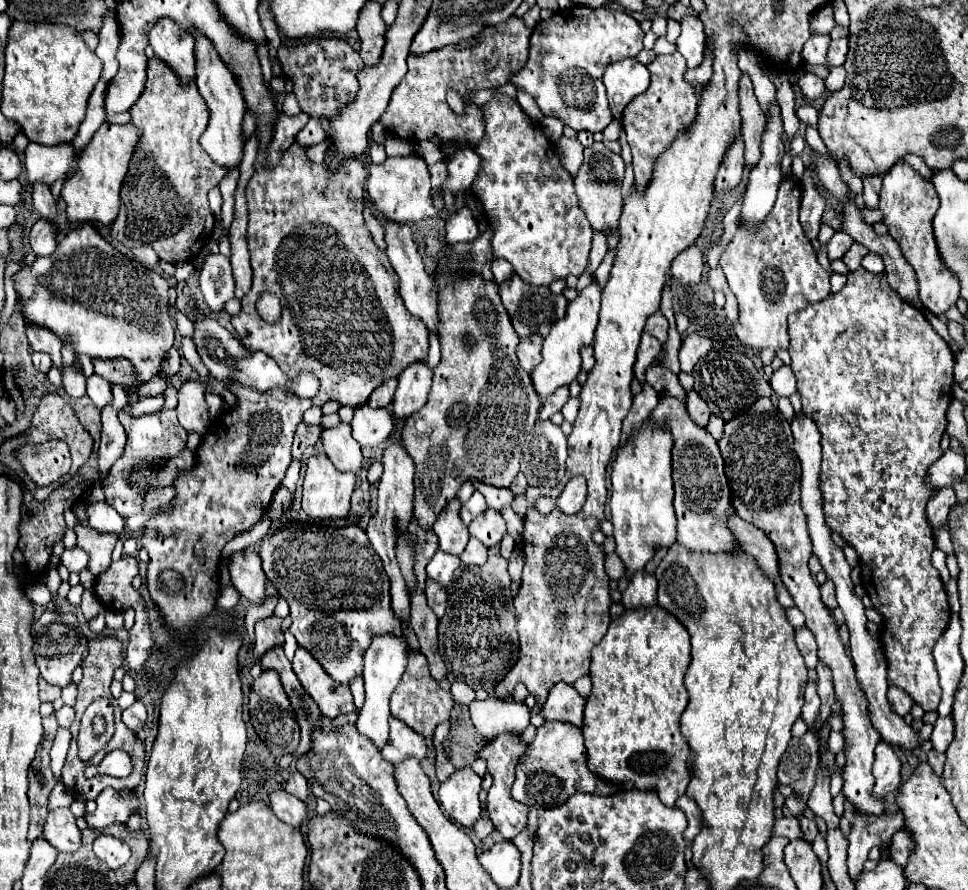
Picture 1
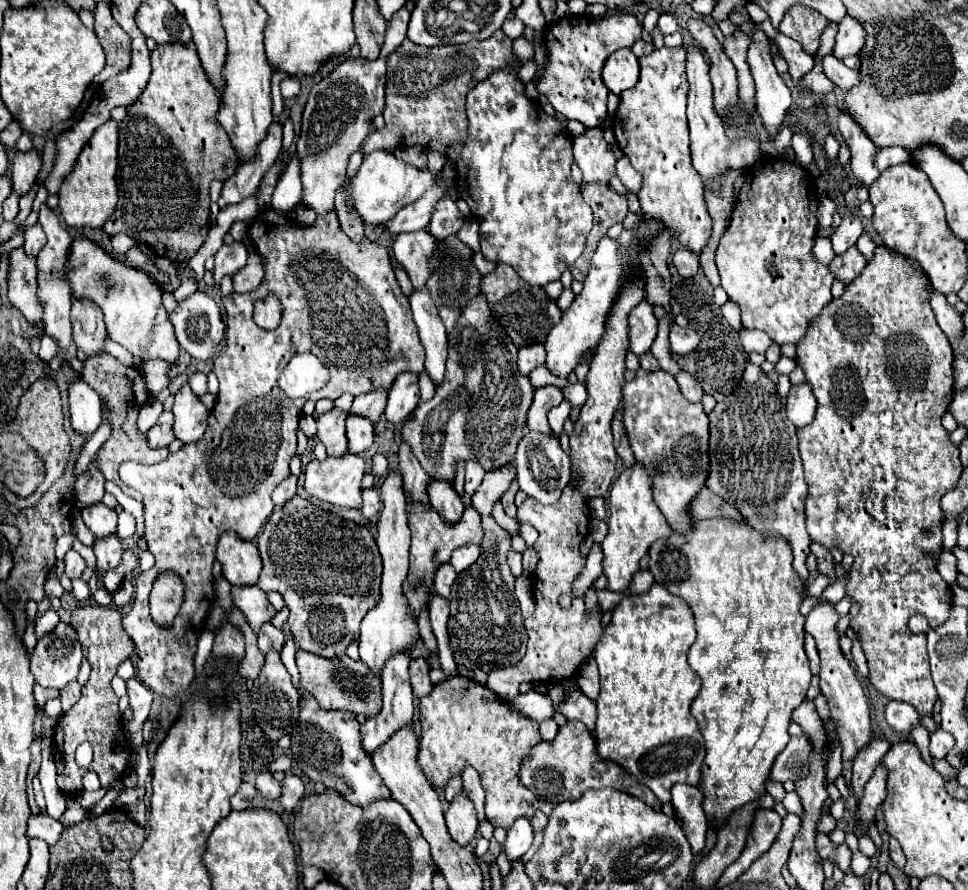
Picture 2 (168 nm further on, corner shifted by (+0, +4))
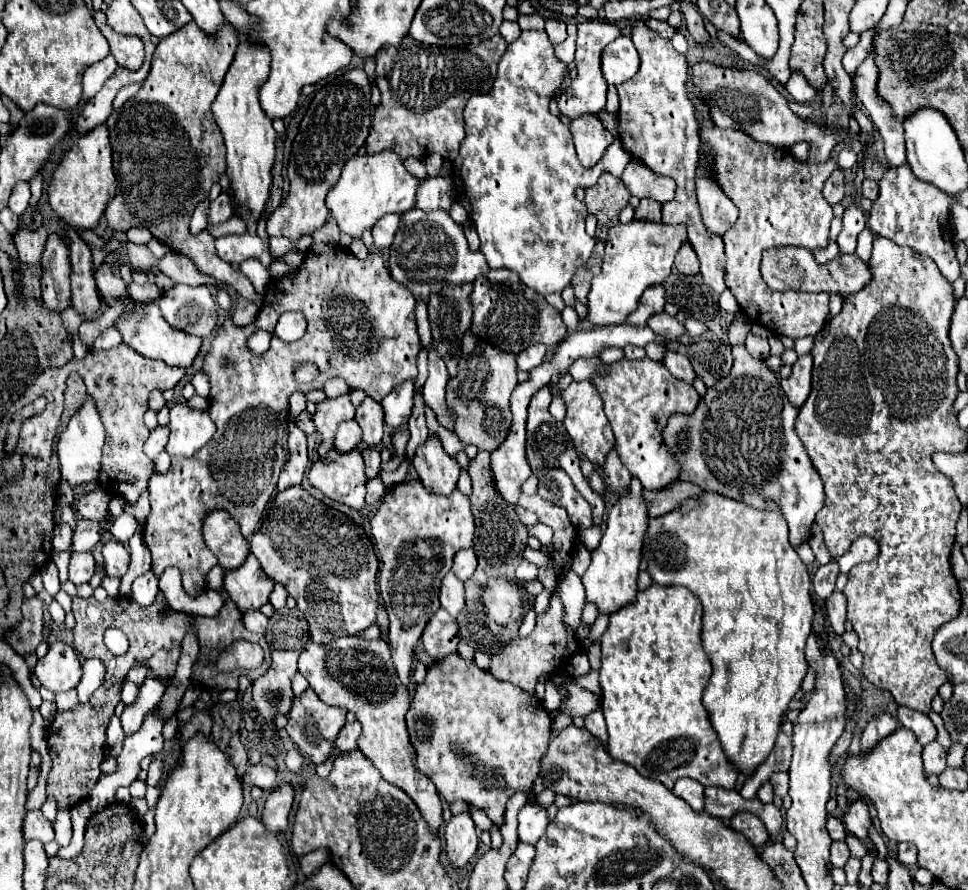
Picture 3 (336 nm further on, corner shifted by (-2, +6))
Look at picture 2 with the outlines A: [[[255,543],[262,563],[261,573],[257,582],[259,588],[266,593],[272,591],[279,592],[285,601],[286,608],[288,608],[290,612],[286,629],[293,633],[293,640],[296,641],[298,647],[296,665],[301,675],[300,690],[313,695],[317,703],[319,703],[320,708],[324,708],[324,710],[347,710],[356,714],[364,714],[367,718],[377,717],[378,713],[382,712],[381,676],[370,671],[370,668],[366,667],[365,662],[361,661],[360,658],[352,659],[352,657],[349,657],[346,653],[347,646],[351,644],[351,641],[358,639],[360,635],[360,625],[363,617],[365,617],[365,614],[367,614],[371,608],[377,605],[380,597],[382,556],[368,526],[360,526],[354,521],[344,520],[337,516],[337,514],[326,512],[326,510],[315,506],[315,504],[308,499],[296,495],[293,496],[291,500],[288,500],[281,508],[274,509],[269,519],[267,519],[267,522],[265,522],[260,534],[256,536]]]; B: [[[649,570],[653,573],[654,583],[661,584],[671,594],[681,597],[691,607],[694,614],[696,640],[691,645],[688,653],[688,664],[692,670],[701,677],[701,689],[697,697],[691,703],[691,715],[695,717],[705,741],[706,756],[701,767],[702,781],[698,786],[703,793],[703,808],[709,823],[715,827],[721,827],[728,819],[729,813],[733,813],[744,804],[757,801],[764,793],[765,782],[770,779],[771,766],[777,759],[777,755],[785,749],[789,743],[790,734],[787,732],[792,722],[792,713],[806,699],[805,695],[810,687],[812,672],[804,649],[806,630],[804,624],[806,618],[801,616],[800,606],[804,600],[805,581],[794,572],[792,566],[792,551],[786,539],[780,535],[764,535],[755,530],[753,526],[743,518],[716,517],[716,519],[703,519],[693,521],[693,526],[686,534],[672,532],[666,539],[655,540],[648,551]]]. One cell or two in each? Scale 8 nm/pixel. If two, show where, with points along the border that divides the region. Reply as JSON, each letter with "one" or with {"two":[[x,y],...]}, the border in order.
{"A":{"two":[[298,649],[304,649],[325,657],[345,653]]},"B":"one"}

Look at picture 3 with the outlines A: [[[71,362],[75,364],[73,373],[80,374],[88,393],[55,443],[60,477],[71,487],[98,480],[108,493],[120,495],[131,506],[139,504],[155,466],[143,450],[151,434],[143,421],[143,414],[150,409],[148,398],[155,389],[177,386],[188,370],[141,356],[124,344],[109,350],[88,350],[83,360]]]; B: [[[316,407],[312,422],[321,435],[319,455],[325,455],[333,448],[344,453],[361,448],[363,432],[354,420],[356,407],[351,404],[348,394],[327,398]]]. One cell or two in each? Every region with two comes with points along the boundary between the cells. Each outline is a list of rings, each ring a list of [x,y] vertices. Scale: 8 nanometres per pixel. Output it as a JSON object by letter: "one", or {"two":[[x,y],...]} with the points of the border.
{"A":{"two":[[87,393],[94,400],[105,430],[98,479]]},"B":{"two":[[353,419],[346,419],[338,427],[333,447]]}}

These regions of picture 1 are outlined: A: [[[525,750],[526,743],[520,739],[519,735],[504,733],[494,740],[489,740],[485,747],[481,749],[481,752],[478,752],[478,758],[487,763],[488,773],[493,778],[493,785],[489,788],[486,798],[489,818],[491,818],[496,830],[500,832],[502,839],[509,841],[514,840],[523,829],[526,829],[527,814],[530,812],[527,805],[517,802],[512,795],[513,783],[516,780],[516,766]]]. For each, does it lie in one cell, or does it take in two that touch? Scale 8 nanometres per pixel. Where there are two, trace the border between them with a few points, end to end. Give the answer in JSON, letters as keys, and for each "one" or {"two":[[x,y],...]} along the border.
{"A":"one"}

